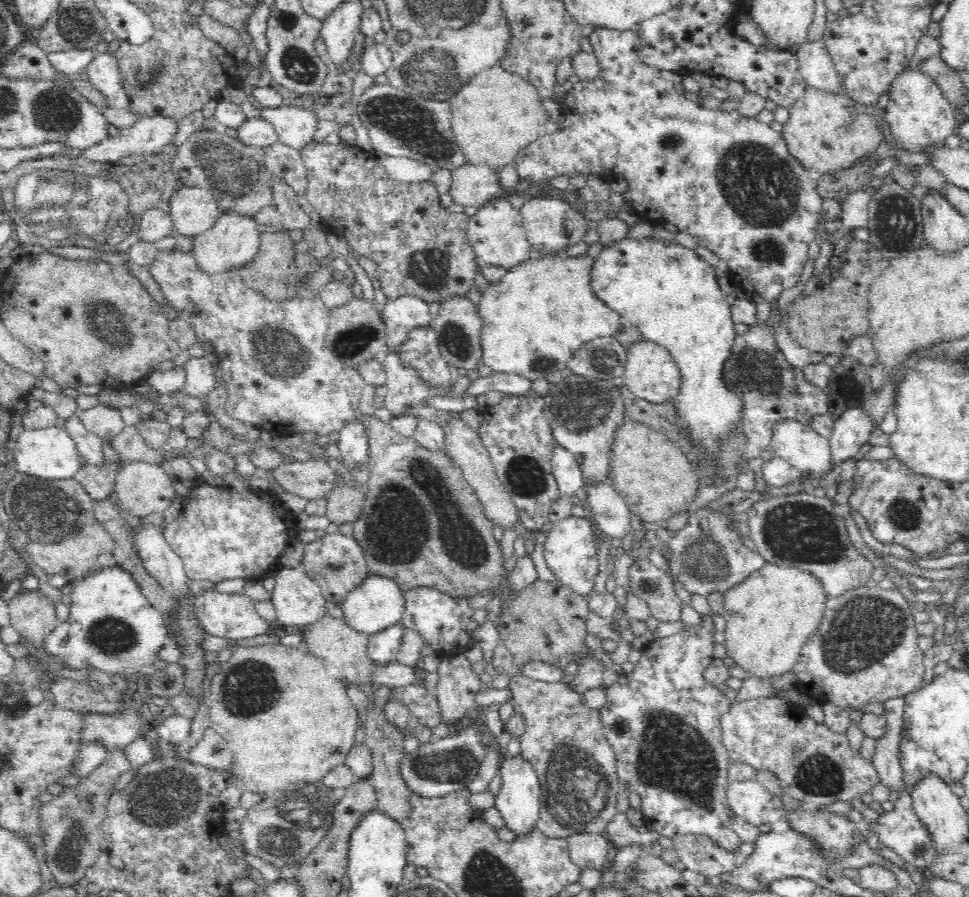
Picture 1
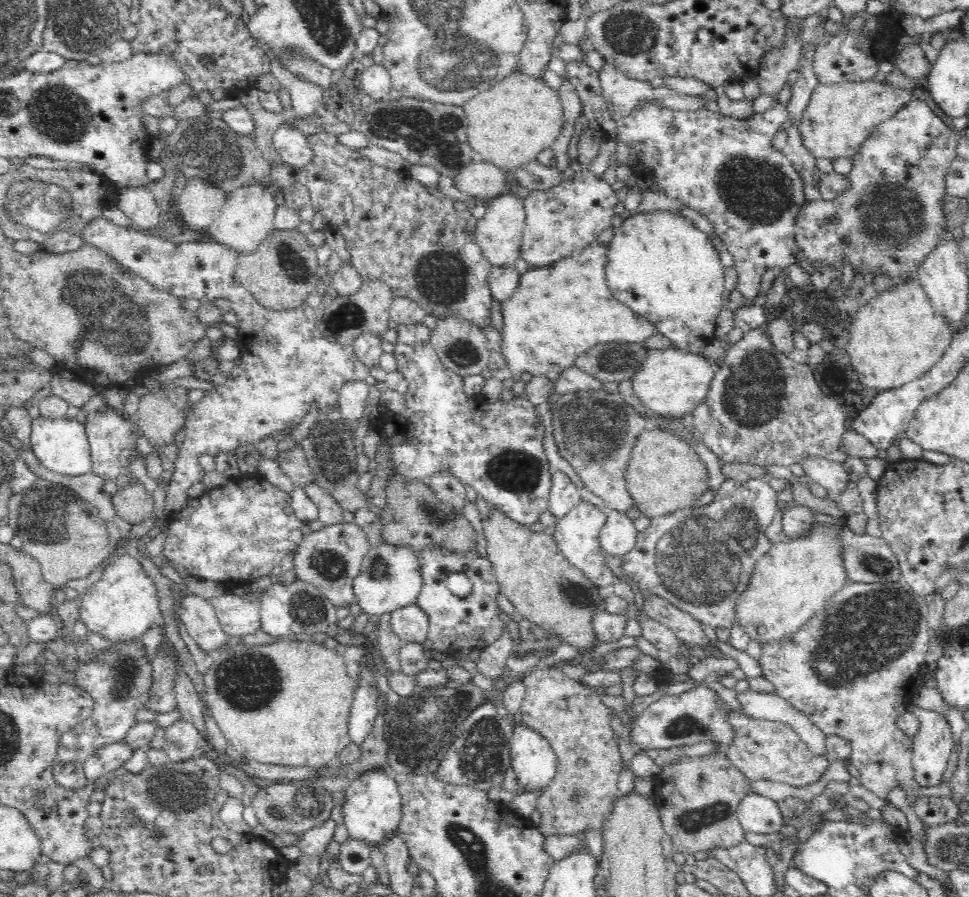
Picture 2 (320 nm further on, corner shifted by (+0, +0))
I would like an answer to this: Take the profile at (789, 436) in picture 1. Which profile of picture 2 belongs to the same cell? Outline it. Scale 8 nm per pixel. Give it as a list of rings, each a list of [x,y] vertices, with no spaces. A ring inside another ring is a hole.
[[[808,455],[804,457],[801,466],[805,475],[822,485],[830,495],[839,496],[848,488],[850,479],[840,461],[820,455]]]

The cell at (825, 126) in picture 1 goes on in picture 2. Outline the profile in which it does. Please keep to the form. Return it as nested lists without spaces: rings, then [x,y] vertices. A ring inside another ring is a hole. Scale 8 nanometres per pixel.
[[[876,79],[866,82],[844,82],[836,85],[819,84],[812,93],[808,107],[799,118],[797,127],[804,148],[814,158],[854,158],[874,129],[892,118],[897,110],[914,97],[910,90],[896,88]]]

